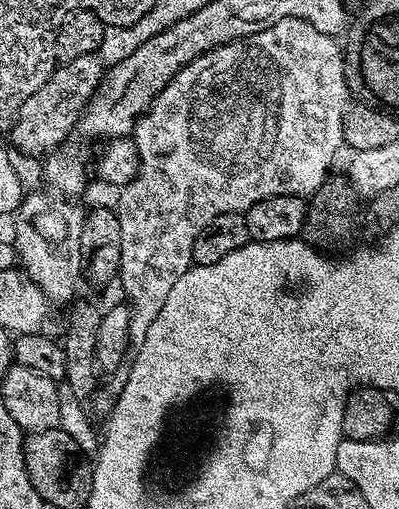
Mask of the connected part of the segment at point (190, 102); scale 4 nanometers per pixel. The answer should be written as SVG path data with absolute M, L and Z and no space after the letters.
M284 19L271 25L271 29L263 29L263 33L255 33L251 37L234 43L225 43L214 51L198 55L157 94L157 100L154 101L153 106L137 120L137 125L131 132L131 138L137 146L139 174L130 183L120 188L118 195L121 196L118 197L117 203L115 202L121 238L119 284L121 283L126 297L129 298L127 306L130 340L140 341L147 337L147 329L151 329L151 321L155 321L159 309L163 309L163 301L167 301L167 293L171 293L171 289L175 289L175 281L179 281L179 277L183 277L183 273L187 273L190 267L194 266L195 237L203 233L203 225L219 217L219 213L235 213L236 211L243 213L251 209L255 201L263 201L267 197L280 195L310 197L326 186L325 174L328 173L337 150L342 149L345 142L344 119L347 114L347 104L350 102L349 87L345 84L345 59L341 56L341 47L337 42L334 36L319 33L315 25L307 25L307 21Z

